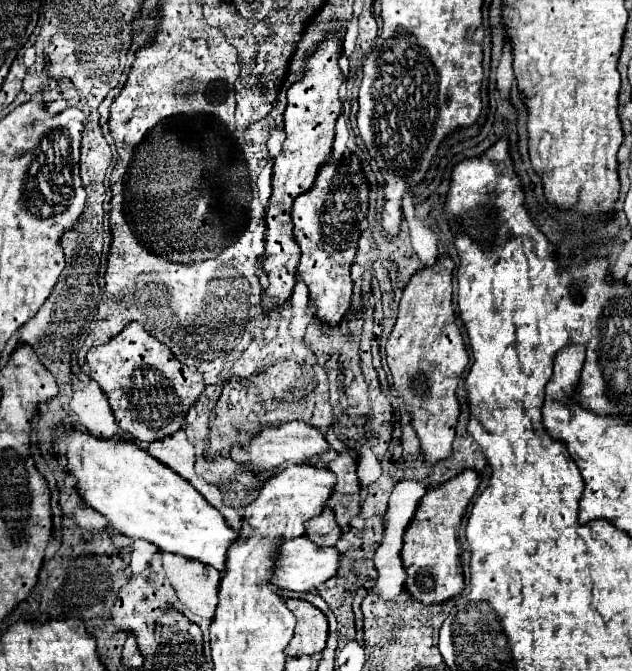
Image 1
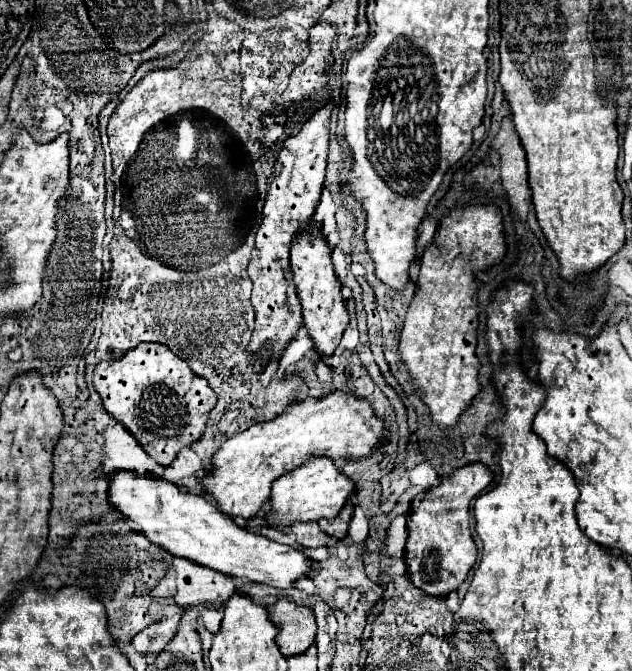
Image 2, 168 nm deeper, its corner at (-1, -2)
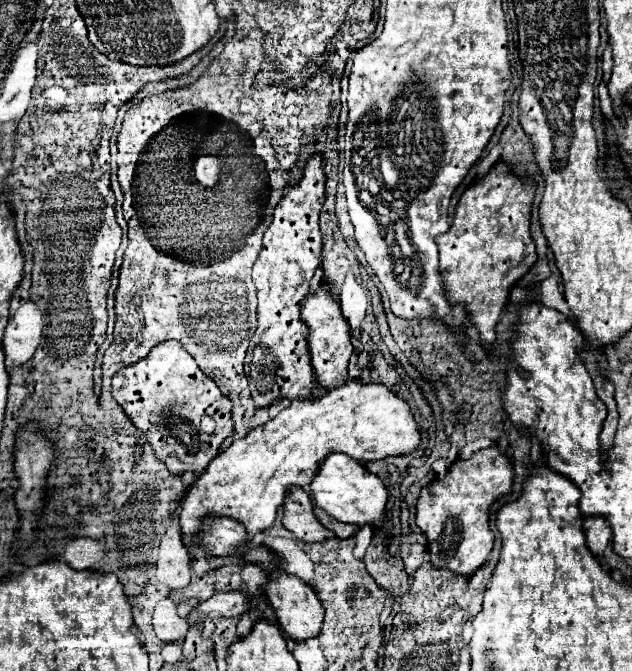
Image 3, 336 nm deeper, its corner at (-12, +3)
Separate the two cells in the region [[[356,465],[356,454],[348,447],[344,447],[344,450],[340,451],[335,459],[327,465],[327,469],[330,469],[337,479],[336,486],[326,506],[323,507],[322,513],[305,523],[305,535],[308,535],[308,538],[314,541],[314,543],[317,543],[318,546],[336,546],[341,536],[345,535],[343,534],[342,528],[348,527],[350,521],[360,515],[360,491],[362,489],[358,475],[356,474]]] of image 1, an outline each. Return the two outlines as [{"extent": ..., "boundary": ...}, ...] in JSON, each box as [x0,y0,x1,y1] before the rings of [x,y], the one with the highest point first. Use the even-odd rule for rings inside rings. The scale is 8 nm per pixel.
[{"extent":[326,447,362,527],"boundary":[[[344,447],[333,461],[328,463],[330,469],[336,477],[336,486],[326,503],[327,507],[333,509],[336,514],[338,526],[348,527],[354,517],[359,517],[361,512],[360,495],[362,489],[356,474],[357,457],[352,449]]]},{"extent":[305,506,343,546],"boundary":[[[324,506],[322,513],[305,523],[305,535],[318,546],[336,546],[343,534],[336,522],[336,514],[330,507]]]}]

